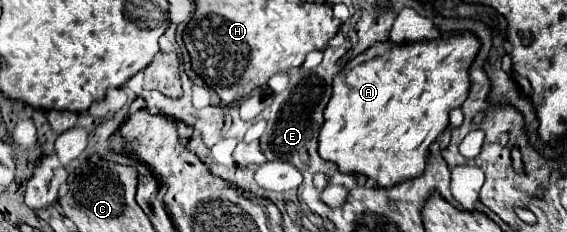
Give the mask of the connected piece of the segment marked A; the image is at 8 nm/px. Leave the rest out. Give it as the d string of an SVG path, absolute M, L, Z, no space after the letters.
M446 34L432 42L378 42L352 58L334 76L334 92L324 110L324 126L318 136L320 158L334 162L340 172L364 174L378 188L392 188L418 178L426 168L428 146L448 128L450 110L460 108L468 96L468 70L478 50L480 42L472 34Z

